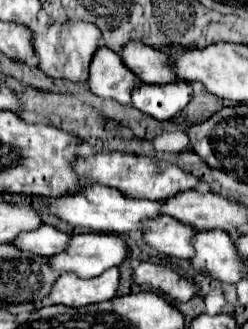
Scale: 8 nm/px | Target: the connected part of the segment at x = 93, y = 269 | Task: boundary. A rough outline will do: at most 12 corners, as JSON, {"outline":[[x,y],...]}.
{"outline":[[74,234],[56,270],[100,276],[128,258],[118,234]]}

